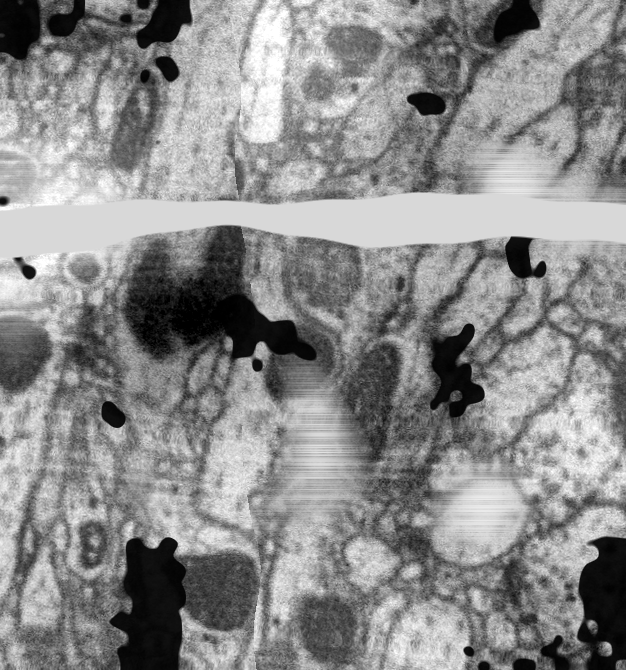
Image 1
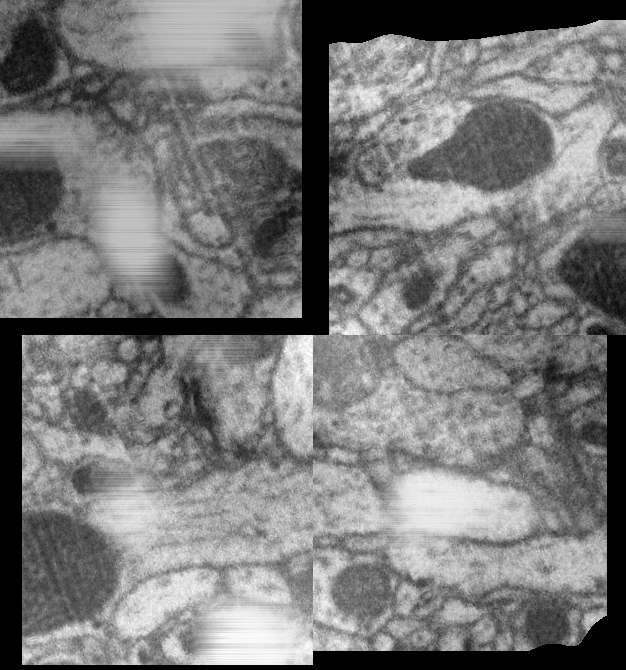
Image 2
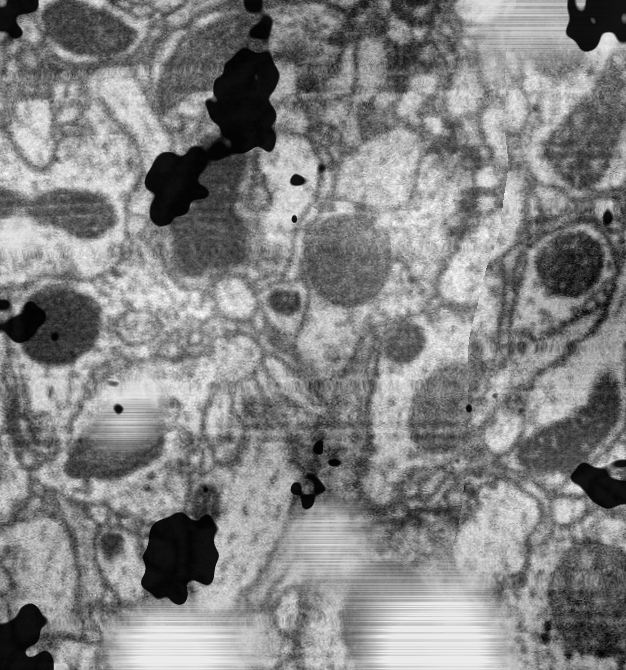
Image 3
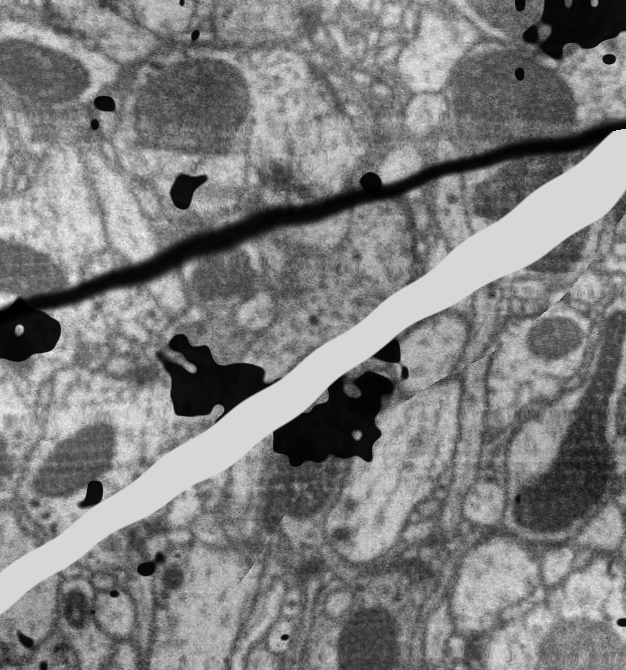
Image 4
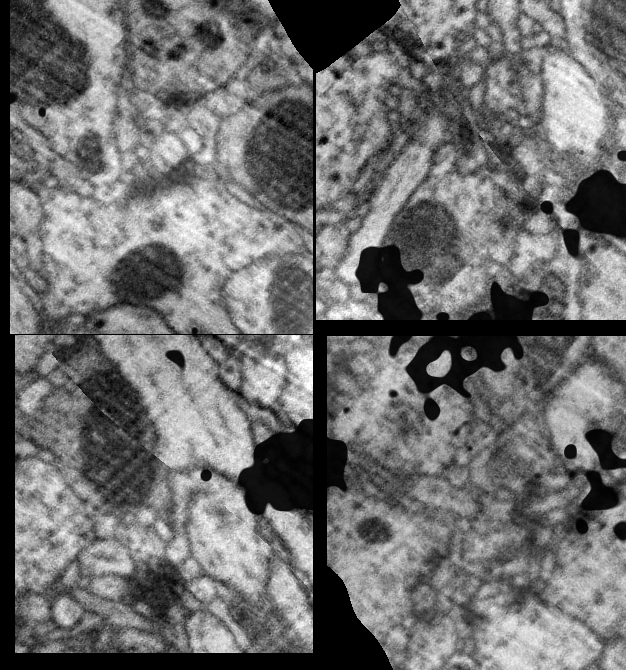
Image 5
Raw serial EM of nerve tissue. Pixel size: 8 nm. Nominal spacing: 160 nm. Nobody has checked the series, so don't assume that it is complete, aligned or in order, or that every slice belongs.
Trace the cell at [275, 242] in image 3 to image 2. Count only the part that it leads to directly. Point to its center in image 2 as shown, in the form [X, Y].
[141, 614]

